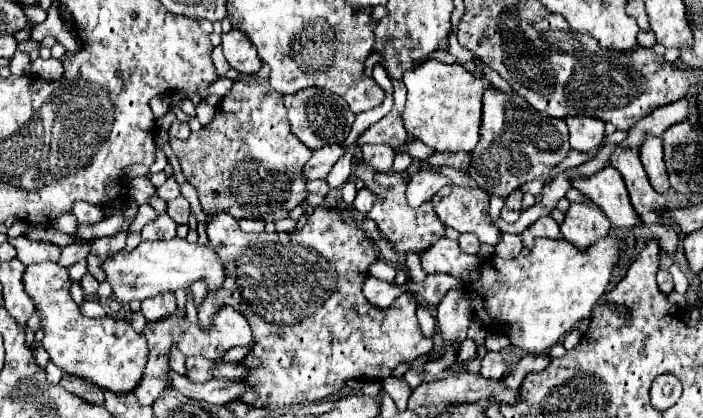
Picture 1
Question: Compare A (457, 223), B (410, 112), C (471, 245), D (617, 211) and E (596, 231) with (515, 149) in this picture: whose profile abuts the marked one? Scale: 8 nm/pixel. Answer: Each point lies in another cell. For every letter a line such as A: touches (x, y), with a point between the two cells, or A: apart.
A: touches (483, 190)
B: touches (480, 119)
C: apart
D: apart
E: apart

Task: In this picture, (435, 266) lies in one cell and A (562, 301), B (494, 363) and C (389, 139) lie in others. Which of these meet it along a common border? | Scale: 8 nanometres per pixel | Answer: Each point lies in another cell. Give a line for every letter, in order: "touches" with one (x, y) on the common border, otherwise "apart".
A: touches (479, 275)
B: apart
C: apart

